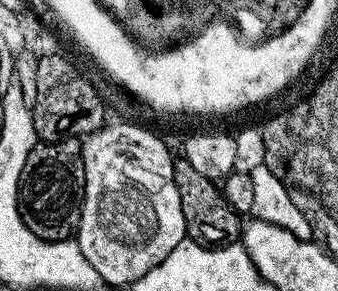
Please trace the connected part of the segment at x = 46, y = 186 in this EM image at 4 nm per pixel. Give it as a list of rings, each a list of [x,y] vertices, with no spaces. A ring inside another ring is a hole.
[[[77,139],[47,141],[34,145],[18,183],[18,211],[23,223],[44,241],[68,241],[81,225],[81,208],[85,202],[85,168],[81,158],[82,142]]]

